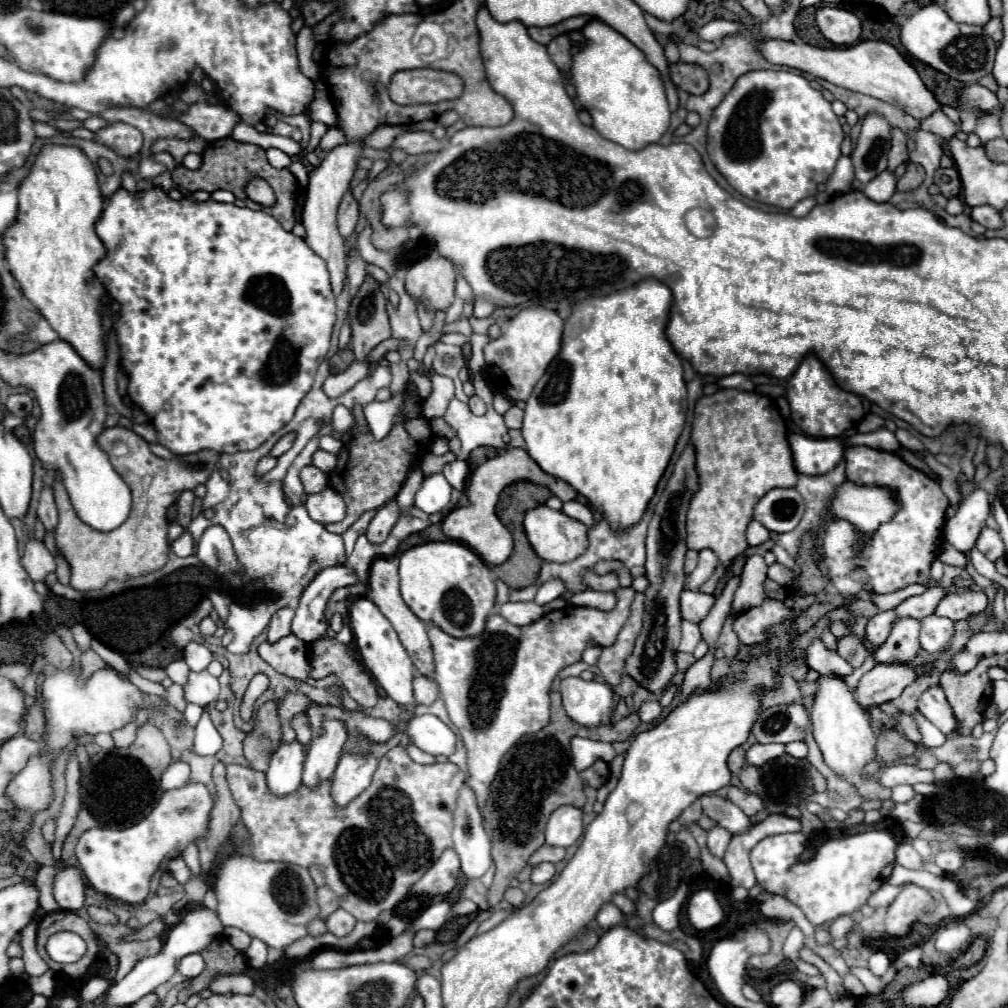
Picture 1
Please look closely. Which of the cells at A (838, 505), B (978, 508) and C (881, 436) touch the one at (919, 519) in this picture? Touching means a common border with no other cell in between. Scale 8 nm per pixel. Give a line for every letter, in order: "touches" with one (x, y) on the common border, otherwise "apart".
A: touches (881, 523)
B: touches (943, 530)
C: touches (873, 447)

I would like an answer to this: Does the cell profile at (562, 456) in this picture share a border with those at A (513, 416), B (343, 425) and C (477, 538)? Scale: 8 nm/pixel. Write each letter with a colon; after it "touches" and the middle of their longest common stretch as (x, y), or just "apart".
A: touches (522, 419)
B: apart
C: touches (548, 472)

